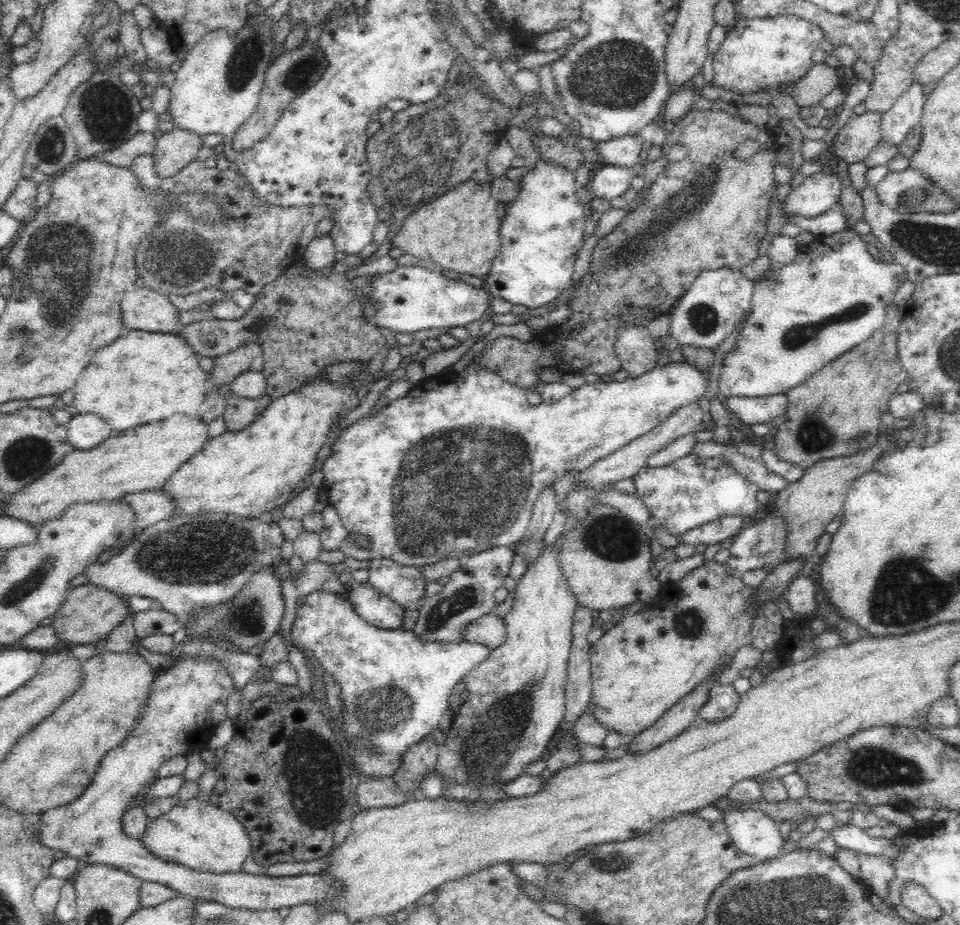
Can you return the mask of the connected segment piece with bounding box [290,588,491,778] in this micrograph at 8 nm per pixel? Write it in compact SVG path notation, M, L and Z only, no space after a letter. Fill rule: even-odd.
M318 588L299 598L295 605L294 622L290 630L292 644L302 651L310 652L312 657L330 673L340 685L343 709L341 718L345 734L367 738L371 751L350 749L352 762L358 772L370 776L393 776L402 762L402 752L408 746L420 742L438 726L448 706L448 698L454 685L463 679L467 672L482 664L490 654L490 649L480 643L460 641L455 643L429 642L422 643L410 630L402 628L378 628L366 622L354 611L352 603L343 593L331 594Z

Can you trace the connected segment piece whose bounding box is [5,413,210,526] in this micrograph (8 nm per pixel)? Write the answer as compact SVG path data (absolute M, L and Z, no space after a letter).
M198 413L194 418L188 418L184 414L174 414L166 422L138 426L134 430L134 434L132 432L122 432L118 436L115 433L116 436L113 435L88 451L75 449L60 464L51 468L50 472L46 472L40 480L28 484L28 488L24 488L22 492L7 499L5 514L38 526L38 524L45 523L47 520L62 516L64 511L78 503L111 501L129 493L162 489L164 484L176 473L176 470L187 464L204 448L210 438L208 430L210 430L209 424L205 423Z

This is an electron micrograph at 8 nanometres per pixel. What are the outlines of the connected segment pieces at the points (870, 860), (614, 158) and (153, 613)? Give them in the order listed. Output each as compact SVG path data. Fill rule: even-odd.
M856 852L861 870L860 878L868 889L882 899L888 897L888 880L892 880L894 871L889 860L874 854Z
M637 133L634 135L620 136L606 140L606 142L596 142L594 156L602 165L623 166L631 168L635 164L641 163L643 138Z
M147 609L132 613L132 617L135 635L139 639L151 634L173 634L180 628L180 617L164 609Z

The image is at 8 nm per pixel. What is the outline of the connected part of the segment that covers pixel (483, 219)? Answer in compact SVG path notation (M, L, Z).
M474 179L465 180L412 212L393 242L404 253L424 260L422 266L432 260L439 268L484 278L500 248L496 202L489 185Z

